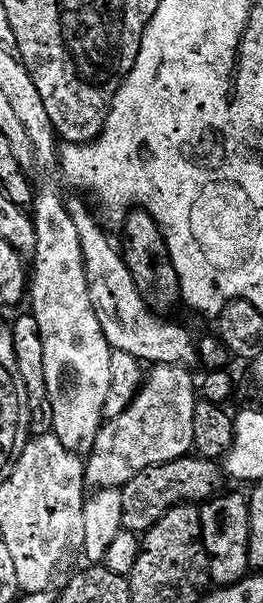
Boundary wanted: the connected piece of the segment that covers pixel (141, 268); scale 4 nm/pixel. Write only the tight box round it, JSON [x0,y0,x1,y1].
[122,208,181,316]

